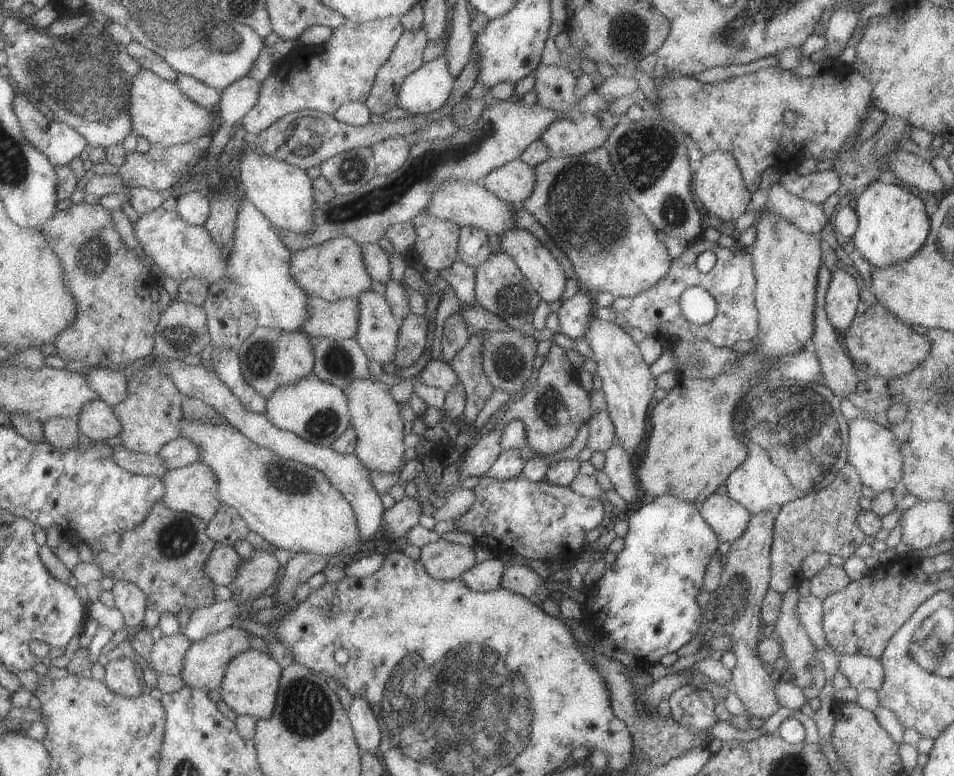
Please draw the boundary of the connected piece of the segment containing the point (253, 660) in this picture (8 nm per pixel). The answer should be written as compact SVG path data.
M249 649L230 660L220 688L222 699L237 715L251 715L258 719L270 719L274 708L282 675L280 664L270 654Z

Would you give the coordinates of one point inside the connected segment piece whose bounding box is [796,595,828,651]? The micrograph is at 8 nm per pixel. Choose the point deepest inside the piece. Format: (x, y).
(809, 610)

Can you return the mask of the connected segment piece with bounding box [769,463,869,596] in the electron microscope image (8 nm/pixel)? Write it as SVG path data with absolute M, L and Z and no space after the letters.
M850 463L842 467L837 478L828 487L813 494L804 494L803 498L787 503L780 507L780 511L775 516L769 589L774 590L778 595L784 596L788 590L799 586L803 580L803 561L810 557L810 554L825 553L830 558L835 555L846 560L853 556L863 543L869 541L857 524L859 513L862 510L859 504L860 498L863 498L862 480Z

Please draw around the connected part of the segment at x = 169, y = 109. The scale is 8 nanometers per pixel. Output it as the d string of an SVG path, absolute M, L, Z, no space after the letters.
M142 68L133 78L130 90L133 136L146 137L151 145L169 148L191 143L196 138L211 136L221 125L218 113L210 112L192 101L175 82L160 79L154 72Z

